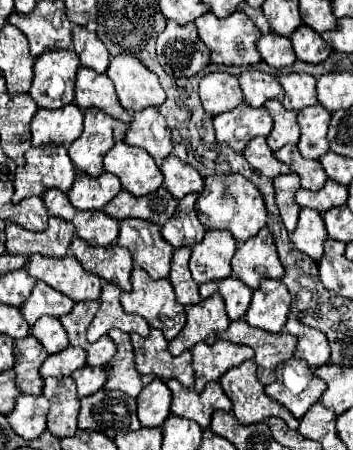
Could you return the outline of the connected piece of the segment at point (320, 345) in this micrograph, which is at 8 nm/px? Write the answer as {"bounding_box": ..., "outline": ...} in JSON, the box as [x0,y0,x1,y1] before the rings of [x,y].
{"bounding_box":[285,320,329,366],"outline":[[[287,320],[285,330],[293,336],[297,336],[297,348],[295,348],[295,358],[307,360],[309,366],[321,366],[329,360],[329,342],[323,332],[309,328],[301,324],[299,320]]]}

